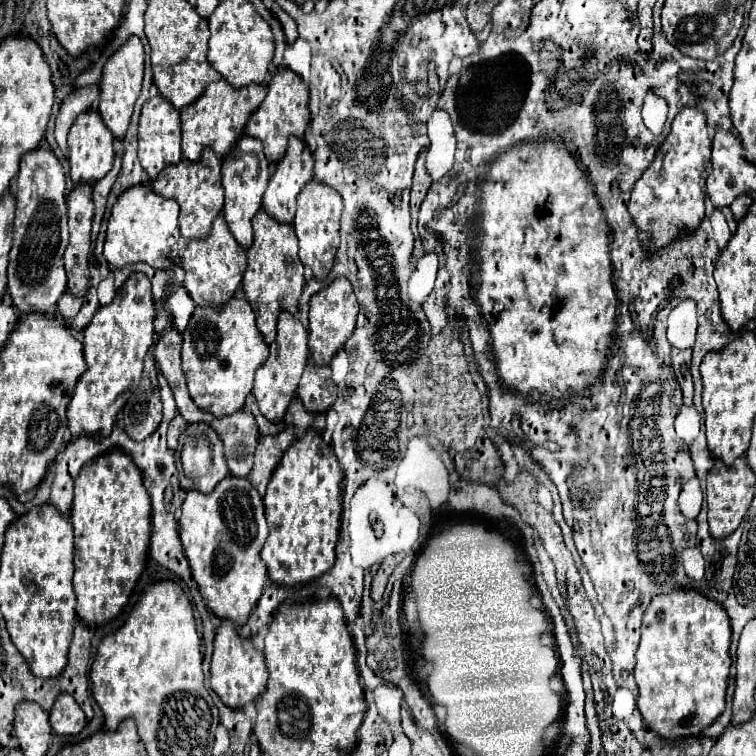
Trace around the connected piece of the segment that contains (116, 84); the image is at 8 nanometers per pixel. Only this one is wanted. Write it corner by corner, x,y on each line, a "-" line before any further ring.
132,35
106,61
106,67
104,67
102,79
100,79
100,107
98,107
98,111
100,111
106,127
118,139
122,139
126,129
128,129
132,109
134,109
134,101
138,99
138,93
140,93
140,87
142,87
142,75
144,75
144,47
142,47
140,39

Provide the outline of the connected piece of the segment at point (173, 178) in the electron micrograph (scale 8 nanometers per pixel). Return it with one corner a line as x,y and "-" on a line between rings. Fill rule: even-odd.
210,147
202,151
198,161
182,159
176,165
168,165
150,183
150,187
160,195
172,197
178,201
178,205
180,205
180,237
184,241
190,241
194,237
206,237
208,229
212,227
214,217
224,207
224,189
222,189
222,181
220,181
220,159
216,157
216,153

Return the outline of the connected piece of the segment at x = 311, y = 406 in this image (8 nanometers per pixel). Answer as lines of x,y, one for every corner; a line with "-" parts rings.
314,361
306,363
298,385
298,395
308,411
328,411
336,401
336,389
338,387
332,381
332,371
328,365
316,365

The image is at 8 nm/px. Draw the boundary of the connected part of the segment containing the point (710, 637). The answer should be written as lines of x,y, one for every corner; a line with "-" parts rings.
678,587
666,595
656,595
642,619
642,639
636,651
634,677
638,685
638,709
644,723
660,737
700,735
722,711
730,675
730,619
718,601
708,599
696,589

